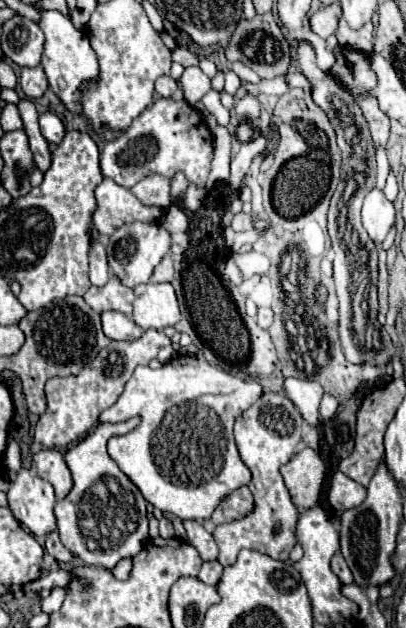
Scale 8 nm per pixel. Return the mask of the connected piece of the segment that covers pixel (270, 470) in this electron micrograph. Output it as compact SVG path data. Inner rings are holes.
M265 392L249 410L245 410L235 422L235 442L241 454L241 460L251 470L253 478L249 490L253 492L255 506L253 510L231 524L221 524L213 530L213 538L219 546L221 566L233 564L241 548L251 548L273 556L275 560L287 560L289 552L297 544L297 522L299 512L291 502L289 490L279 474L279 468L289 462L301 442L303 418L297 406L281 392Z

